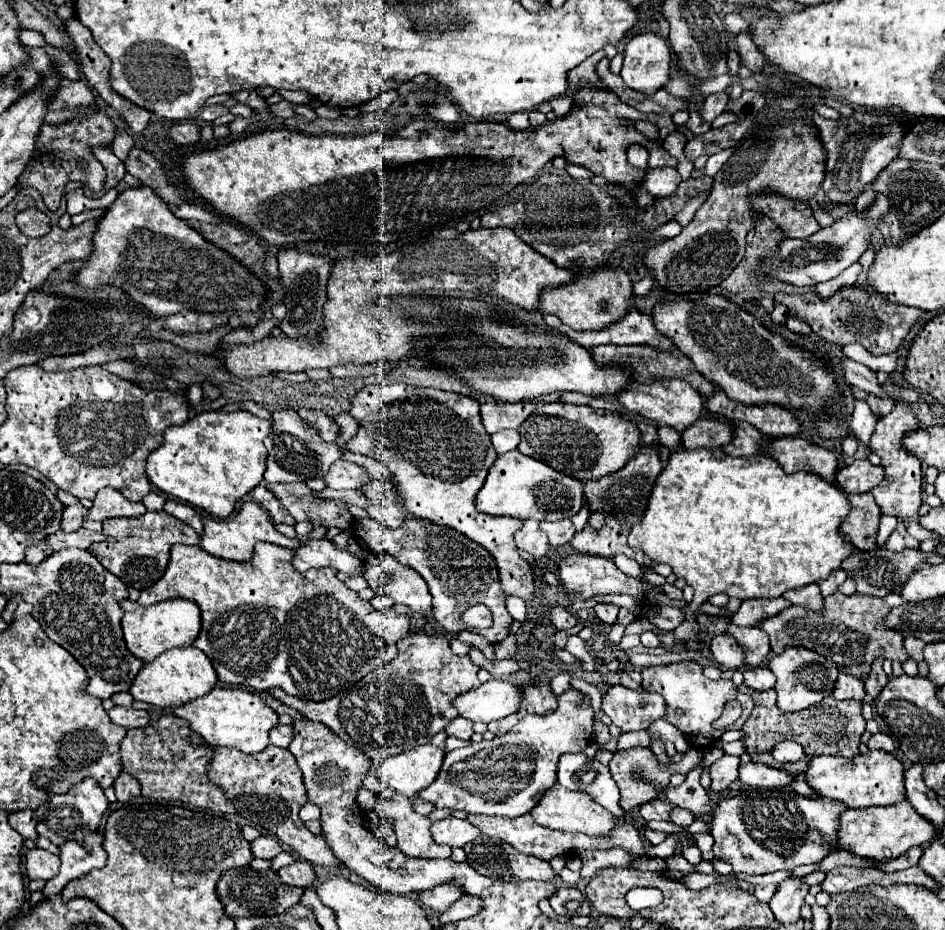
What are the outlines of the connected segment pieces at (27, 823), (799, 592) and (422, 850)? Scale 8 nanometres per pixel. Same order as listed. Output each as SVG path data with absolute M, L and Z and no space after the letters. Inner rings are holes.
M15 811L15 813L9 813L9 825L19 831L23 837L29 837L29 839L37 839L37 831L35 831L35 815L33 811Z
M815 583L801 587L801 589L791 589L783 597L789 599L793 605L801 605L807 609L821 609L823 607L823 595L819 593L819 587Z
M385 789L377 797L377 811L393 819L393 829L397 833L397 847L409 857L451 857L451 847L437 845L431 837L431 819L419 815L413 809L413 799L399 795L393 789Z

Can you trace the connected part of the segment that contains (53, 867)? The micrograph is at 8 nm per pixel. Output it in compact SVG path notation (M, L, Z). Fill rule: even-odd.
M29 849L25 855L25 871L29 879L51 879L59 871L59 857L45 849Z

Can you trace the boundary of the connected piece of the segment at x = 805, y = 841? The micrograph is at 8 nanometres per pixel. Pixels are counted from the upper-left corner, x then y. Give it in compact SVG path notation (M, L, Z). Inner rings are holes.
M755 789L741 793L737 797L723 799L715 811L713 811L713 821L711 821L711 835L715 839L713 853L717 859L729 863L733 867L731 877L745 873L745 875L763 875L769 871L779 871L779 869L795 869L799 865L809 865L817 863L825 855L837 851L837 829L841 823L841 815L847 811L847 805L839 801L829 801L829 799L815 799L815 797L803 797L791 791L783 789ZM765 797L771 797L771 803L763 803Z

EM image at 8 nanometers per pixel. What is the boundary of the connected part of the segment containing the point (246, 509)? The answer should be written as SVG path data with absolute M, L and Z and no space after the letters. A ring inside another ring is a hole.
M253 501L243 503L235 517L229 517L229 519L223 519L223 521L213 519L213 517L203 517L203 535L201 535L199 545L209 555L223 557L223 559L229 559L229 561L249 561L257 541L275 543L275 545L281 545L281 547L287 547L287 549L297 549L299 547L299 539L287 539L285 535L277 533L273 521L267 515L267 511L261 509Z

